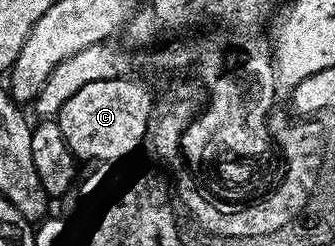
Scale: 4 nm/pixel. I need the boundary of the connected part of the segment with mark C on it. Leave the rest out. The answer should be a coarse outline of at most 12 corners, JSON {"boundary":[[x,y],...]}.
{"boundary":[[135,78],[89,82],[57,119],[76,161],[123,160],[148,139]]}

